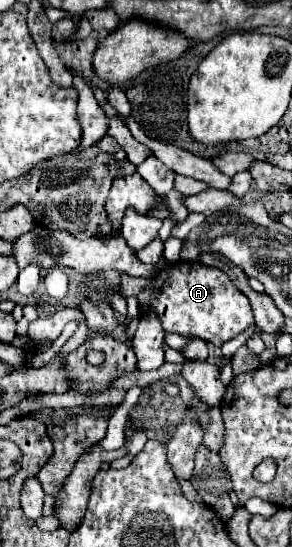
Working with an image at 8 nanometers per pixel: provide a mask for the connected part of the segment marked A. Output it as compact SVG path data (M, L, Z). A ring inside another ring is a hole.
M169 262L153 278L131 278L129 274L121 274L119 294L123 298L137 298L143 314L155 312L165 332L181 336L193 334L215 346L235 338L253 324L249 298L235 288L223 270L201 262Z

